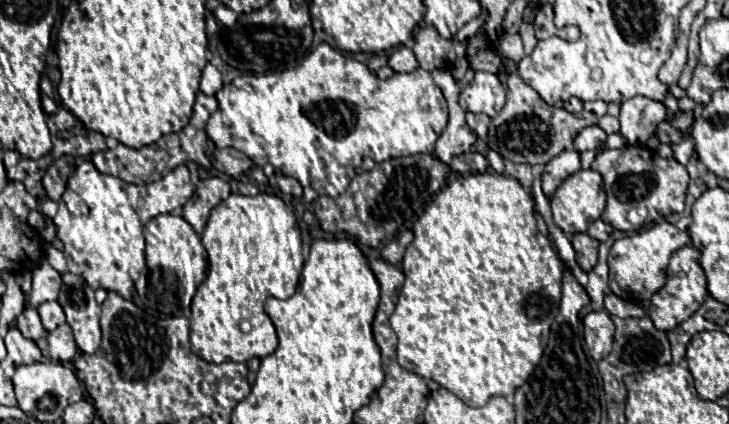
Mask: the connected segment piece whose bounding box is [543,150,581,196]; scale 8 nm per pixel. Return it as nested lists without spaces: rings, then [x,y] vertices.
[[[565,150],[559,156],[555,156],[543,170],[543,192],[551,196],[555,188],[569,176],[581,170],[581,160],[577,150]]]

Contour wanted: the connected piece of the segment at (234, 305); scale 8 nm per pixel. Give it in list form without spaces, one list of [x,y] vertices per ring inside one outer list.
[[[229,194],[229,200],[217,204],[217,208],[209,214],[201,242],[209,254],[209,272],[191,302],[191,350],[199,358],[215,364],[229,360],[247,362],[249,358],[265,358],[273,354],[277,348],[277,334],[271,318],[263,310],[263,304],[269,296],[291,298],[303,270],[301,232],[293,210],[287,208],[277,194]]]

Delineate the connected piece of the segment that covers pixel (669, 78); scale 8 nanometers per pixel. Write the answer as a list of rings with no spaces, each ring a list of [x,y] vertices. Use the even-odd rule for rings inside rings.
[[[679,40],[679,46],[675,48],[675,52],[671,54],[671,58],[661,66],[659,70],[659,80],[665,84],[673,84],[679,80],[685,64],[687,64],[687,52],[685,52],[685,44],[687,40]],[[681,50],[681,52],[677,52]]]

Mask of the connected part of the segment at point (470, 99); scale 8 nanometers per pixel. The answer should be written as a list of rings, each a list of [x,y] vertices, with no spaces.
[[[475,72],[473,82],[465,90],[461,90],[459,102],[465,110],[483,112],[493,118],[505,106],[505,86],[497,78],[497,74]]]

